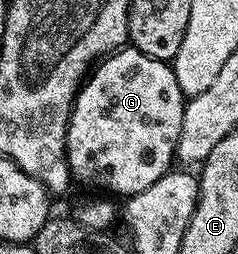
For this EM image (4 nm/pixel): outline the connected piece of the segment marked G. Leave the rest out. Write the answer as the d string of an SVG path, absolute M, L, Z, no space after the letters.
M124 47L116 49L114 53L107 54L92 68L87 74L82 85L79 86L79 94L75 96L75 105L71 108L71 118L67 124L67 162L71 168L72 178L83 185L88 185L91 189L108 189L111 193L120 193L123 199L128 199L136 193L145 191L147 187L153 186L162 176L172 168L177 157L179 147L179 136L181 135L181 123L183 122L183 107L185 98L174 75L172 66L166 61L158 61L149 55L145 55L141 50L134 47Z

